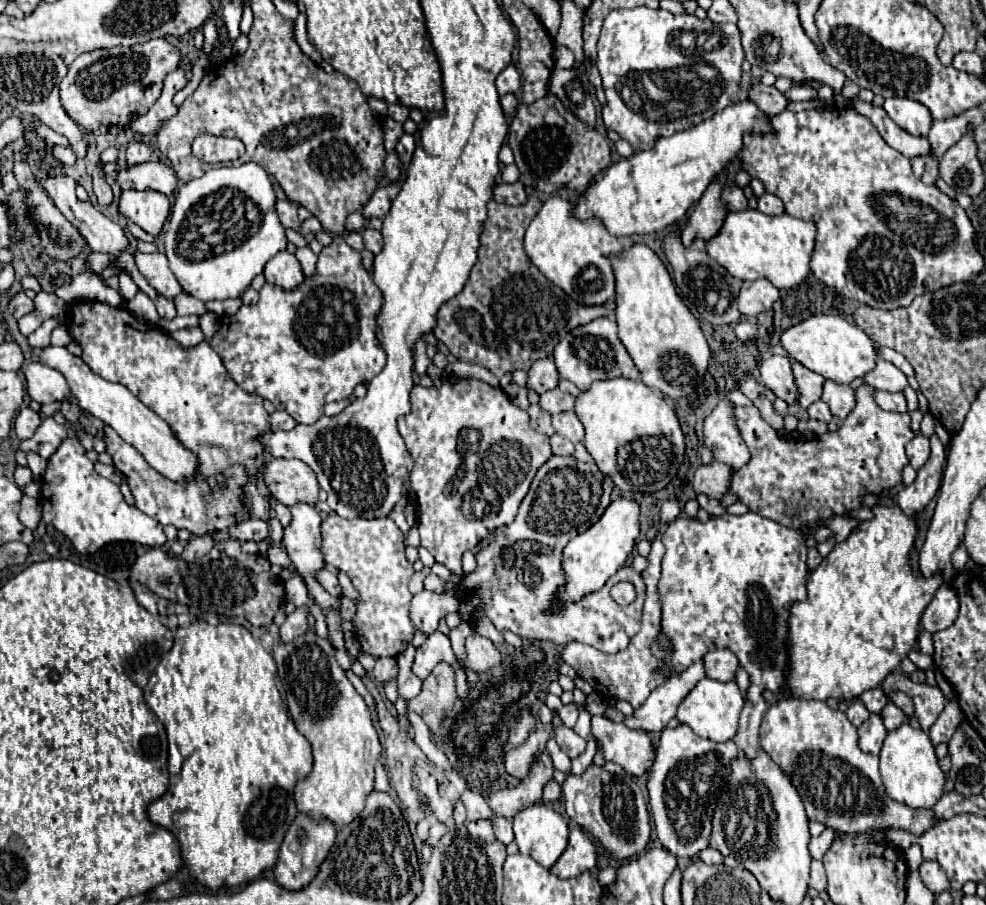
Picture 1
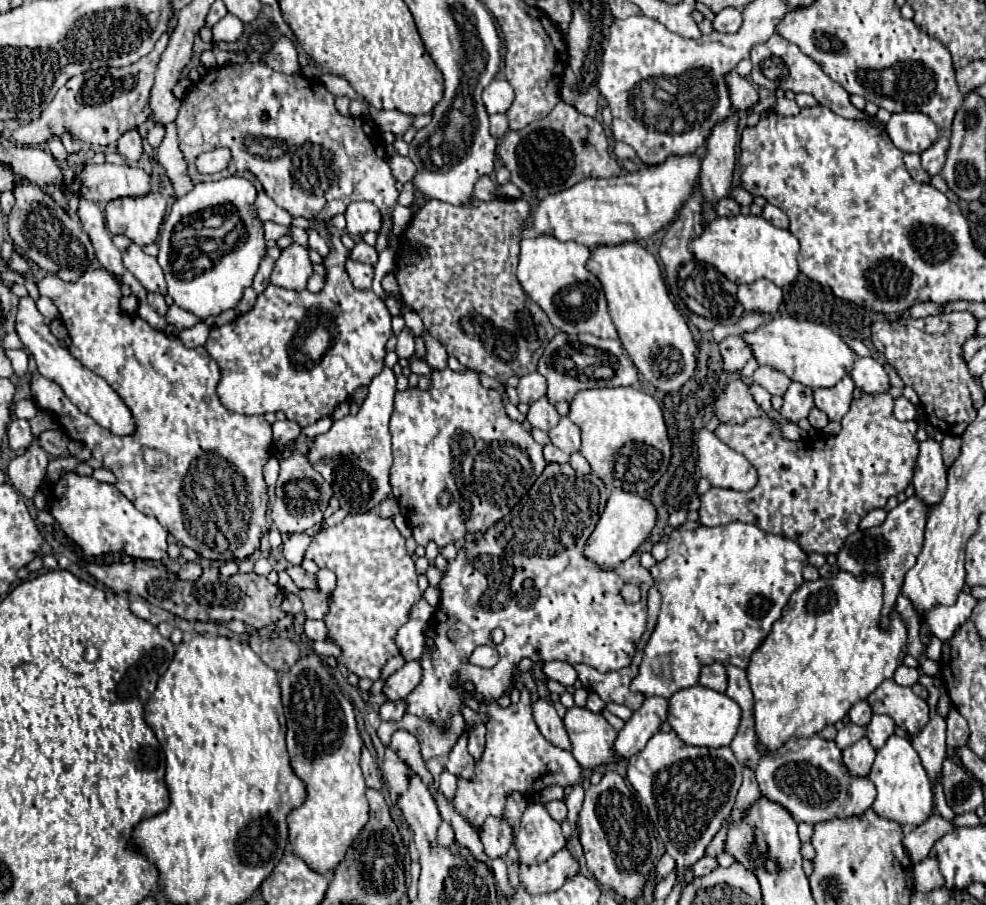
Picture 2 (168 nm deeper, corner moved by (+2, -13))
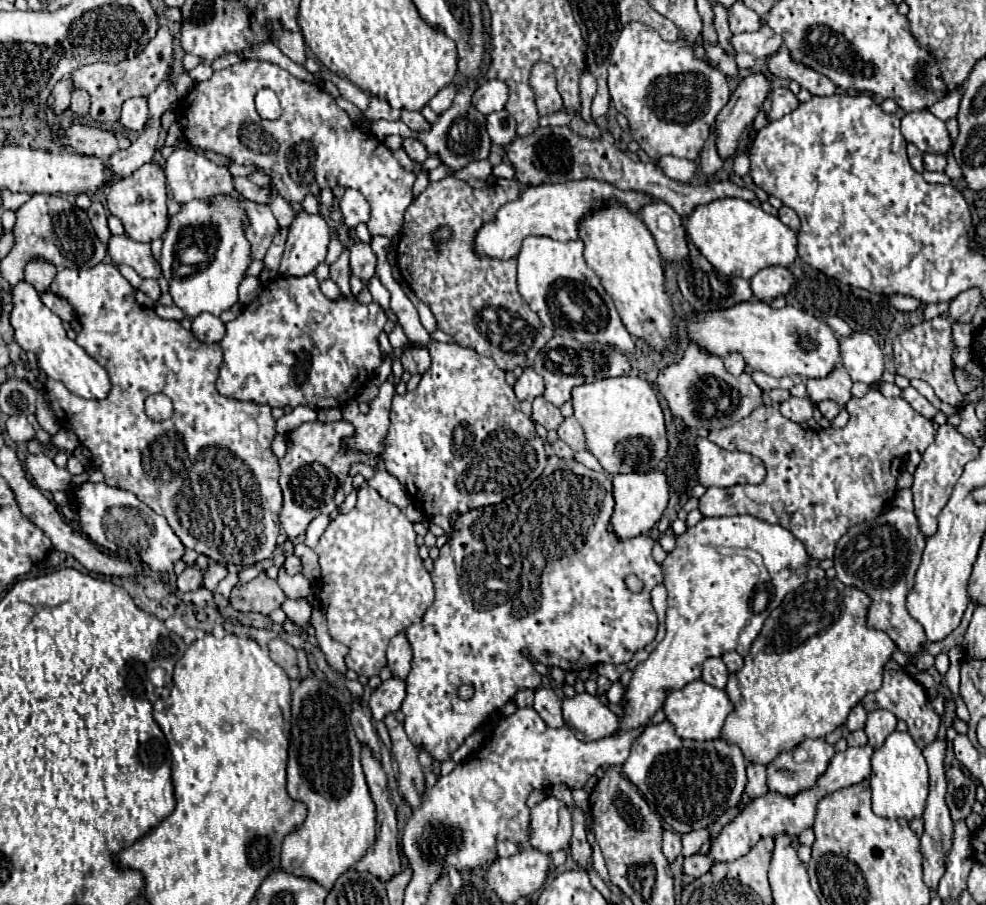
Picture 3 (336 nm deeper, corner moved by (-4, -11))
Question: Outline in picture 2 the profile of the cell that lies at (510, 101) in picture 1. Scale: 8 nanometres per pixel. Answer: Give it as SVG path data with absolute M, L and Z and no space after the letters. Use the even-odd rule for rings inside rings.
M505 113L491 115L489 121L491 121L491 133L493 133L495 137L503 137L503 135L507 133L509 127L507 127L507 115L505 115Z

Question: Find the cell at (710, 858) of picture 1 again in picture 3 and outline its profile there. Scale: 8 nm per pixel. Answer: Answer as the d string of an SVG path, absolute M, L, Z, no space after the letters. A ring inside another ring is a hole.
M691 855L683 859L683 873L689 877L701 877L711 869L713 861L707 855Z

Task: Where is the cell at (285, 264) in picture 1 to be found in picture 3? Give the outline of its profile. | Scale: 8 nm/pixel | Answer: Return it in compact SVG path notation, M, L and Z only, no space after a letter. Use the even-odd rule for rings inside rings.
M299 211L289 227L289 237L279 273L285 277L301 277L313 273L325 261L329 245L329 225L315 213Z

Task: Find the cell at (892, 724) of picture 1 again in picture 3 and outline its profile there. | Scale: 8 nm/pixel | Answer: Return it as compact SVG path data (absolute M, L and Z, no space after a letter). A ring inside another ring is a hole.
M885 709L871 711L867 715L867 723L863 729L865 735L869 737L869 745L873 749L881 747L883 741L895 731L895 725L897 725L897 717L891 711L885 711Z

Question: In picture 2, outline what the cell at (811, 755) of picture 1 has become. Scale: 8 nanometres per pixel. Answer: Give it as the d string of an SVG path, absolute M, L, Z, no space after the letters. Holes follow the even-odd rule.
M819 733L813 737L791 737L785 745L781 745L775 751L769 751L767 747L763 747L763 743L757 743L757 751L761 757L755 775L759 781L761 795L783 805L795 821L815 825L823 823L823 819L847 819L851 815L863 815L863 811L871 809L875 801L875 785L869 781L869 777L851 775L847 767L843 767L843 755L835 741L823 739Z

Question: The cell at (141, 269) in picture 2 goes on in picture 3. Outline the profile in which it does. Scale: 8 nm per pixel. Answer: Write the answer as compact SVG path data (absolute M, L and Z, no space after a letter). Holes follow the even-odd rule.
M113 235L107 243L107 253L113 259L113 263L125 263L125 265L133 267L139 273L139 277L143 277L143 279L161 277L161 267L155 261L155 257L151 255L149 243L137 243L125 235L123 237Z

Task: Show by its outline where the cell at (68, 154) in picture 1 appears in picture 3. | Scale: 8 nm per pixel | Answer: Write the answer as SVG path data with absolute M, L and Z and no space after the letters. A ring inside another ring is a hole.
M61 79L55 87L53 87L53 109L57 115L61 115L71 101L71 79Z

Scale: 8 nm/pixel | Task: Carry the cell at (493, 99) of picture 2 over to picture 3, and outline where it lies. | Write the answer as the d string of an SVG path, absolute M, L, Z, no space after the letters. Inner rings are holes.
M485 81L477 87L477 93L473 93L473 107L483 115L489 115L493 111L501 111L507 103L507 97L509 89L503 81Z

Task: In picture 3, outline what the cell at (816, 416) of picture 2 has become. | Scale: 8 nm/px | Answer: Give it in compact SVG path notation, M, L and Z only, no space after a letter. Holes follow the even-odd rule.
M821 401L819 403L819 409L821 409L821 413L823 413L823 417L825 419L829 419L829 421L833 421L835 417L837 417L837 413L841 411L841 407L835 403L835 401Z

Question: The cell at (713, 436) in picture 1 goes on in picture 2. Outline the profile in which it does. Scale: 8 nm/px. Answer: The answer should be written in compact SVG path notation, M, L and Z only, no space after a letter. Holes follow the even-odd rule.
M701 429L699 441L699 471L713 487L749 491L757 483L757 471L737 451L727 447L713 431Z

